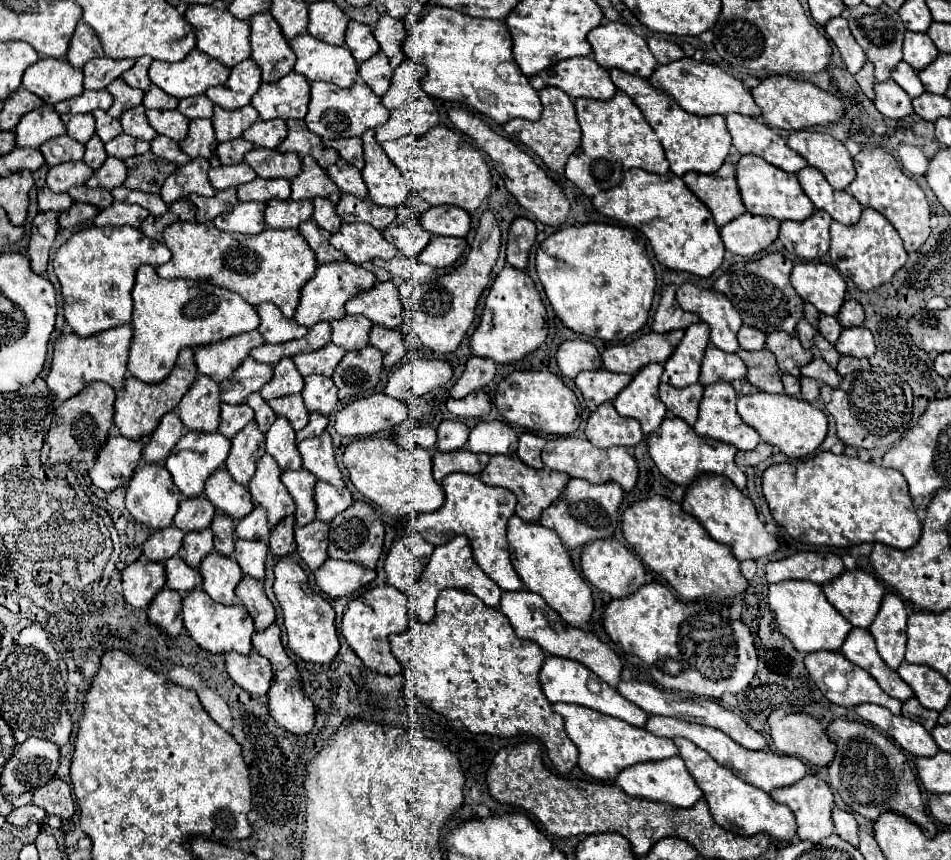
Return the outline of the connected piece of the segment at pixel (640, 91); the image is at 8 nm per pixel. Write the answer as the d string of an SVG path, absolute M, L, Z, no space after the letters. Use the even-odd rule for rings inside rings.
M612 69L610 75L612 75L614 85L620 91L628 93L632 97L632 101L644 113L646 121L650 123L650 127L654 129L654 133L658 135L658 139L666 151L666 159L668 159L674 175L682 177L688 171L716 173L722 167L722 163L728 155L728 149L732 145L732 139L730 139L726 121L722 115L710 115L710 117L692 115L692 113L684 111L680 105L676 105L676 101L670 95L666 95L662 89L650 85L648 79L624 73L620 69Z

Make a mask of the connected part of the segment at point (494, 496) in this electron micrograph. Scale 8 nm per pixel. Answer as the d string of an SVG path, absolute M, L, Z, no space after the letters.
M448 475L442 479L444 489L444 505L438 511L422 513L414 521L414 531L428 539L432 545L442 545L444 541L454 539L456 535L466 535L472 543L474 561L480 569L494 581L502 591L520 591L522 581L514 571L508 555L508 541L506 541L506 523L514 515L516 497L512 491L502 487L490 487L482 483L474 475Z

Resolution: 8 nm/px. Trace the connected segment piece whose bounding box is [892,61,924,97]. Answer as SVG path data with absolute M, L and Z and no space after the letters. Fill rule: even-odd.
M900 61L896 65L896 69L892 71L892 79L910 95L910 97L916 97L916 95L922 95L924 93L924 87L918 79L918 73L906 63L906 61Z

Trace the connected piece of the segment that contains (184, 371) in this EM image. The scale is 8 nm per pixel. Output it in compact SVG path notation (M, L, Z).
M184 347L180 351L176 367L160 383L150 385L150 383L142 383L140 379L128 377L124 383L124 391L116 397L116 403L114 403L114 425L118 427L120 435L124 435L126 439L140 439L142 435L150 435L154 431L154 427L160 423L162 415L168 411L174 411L178 407L180 399L190 389L190 385L194 383L196 377L198 377L198 369L194 363L194 351L190 347Z

